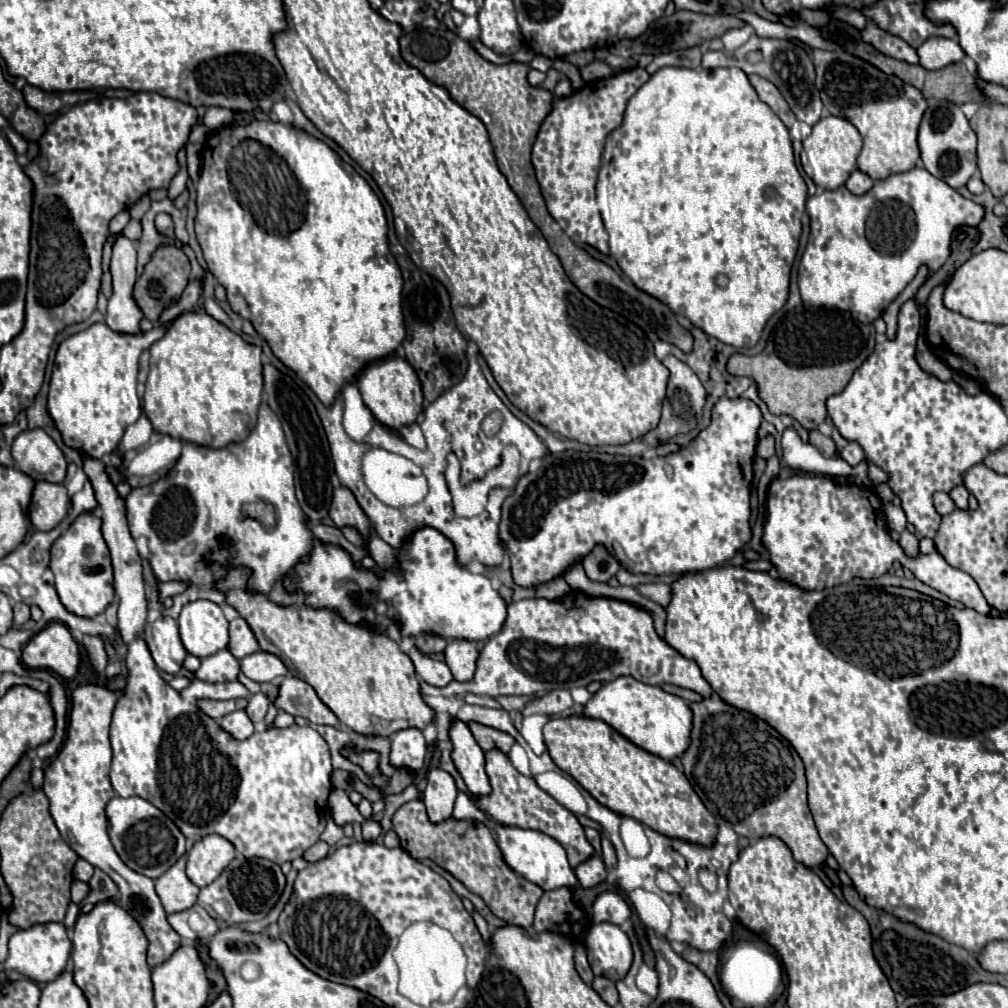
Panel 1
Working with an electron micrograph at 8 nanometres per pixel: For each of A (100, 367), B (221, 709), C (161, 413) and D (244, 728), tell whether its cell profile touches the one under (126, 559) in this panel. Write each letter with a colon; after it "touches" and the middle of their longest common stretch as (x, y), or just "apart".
A: touches (89, 455)
B: touches (205, 713)
C: apart
D: touches (233, 735)

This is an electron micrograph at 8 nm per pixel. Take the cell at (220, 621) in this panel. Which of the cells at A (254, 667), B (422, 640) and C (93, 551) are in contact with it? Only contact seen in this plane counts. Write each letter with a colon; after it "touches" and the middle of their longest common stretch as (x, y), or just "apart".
A: apart
B: apart
C: apart

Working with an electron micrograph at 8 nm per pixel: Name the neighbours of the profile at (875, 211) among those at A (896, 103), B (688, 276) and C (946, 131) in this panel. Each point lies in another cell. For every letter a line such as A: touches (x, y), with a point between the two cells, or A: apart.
A: touches (897, 172)
B: touches (805, 205)
C: touches (938, 178)

